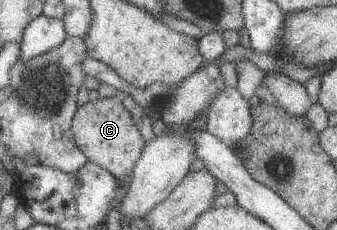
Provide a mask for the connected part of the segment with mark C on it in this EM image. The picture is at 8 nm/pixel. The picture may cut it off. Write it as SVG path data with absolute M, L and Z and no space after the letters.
M121 94L91 102L84 100L73 119L73 132L78 147L86 152L90 161L105 167L119 180L132 176L136 162L143 156L147 144L133 113L124 105Z

